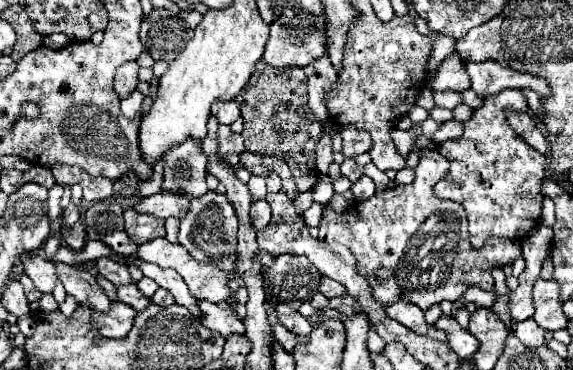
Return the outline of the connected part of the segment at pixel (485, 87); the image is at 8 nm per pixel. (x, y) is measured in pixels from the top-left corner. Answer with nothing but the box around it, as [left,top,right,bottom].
[466,60,550,98]

